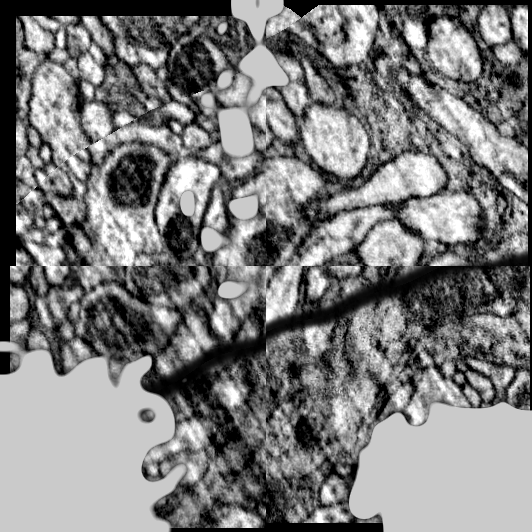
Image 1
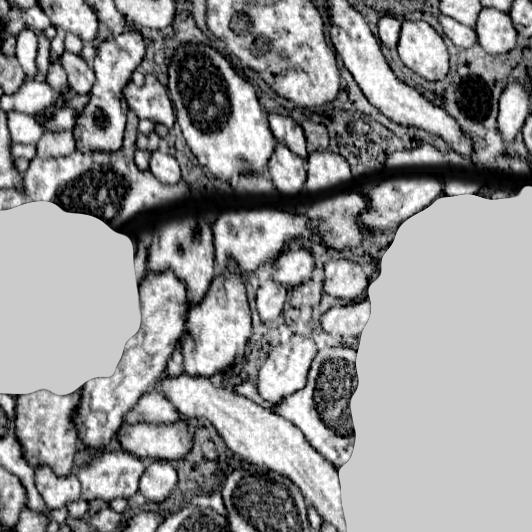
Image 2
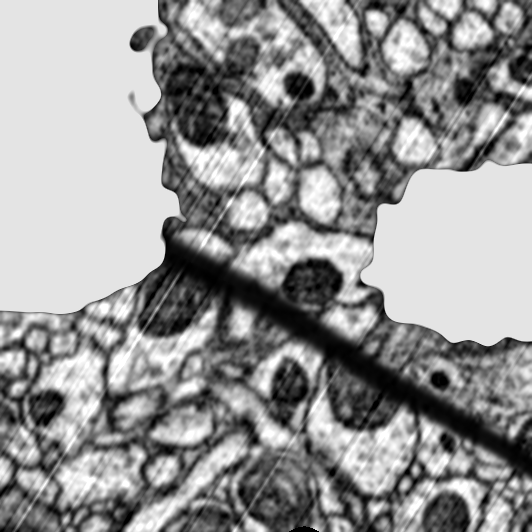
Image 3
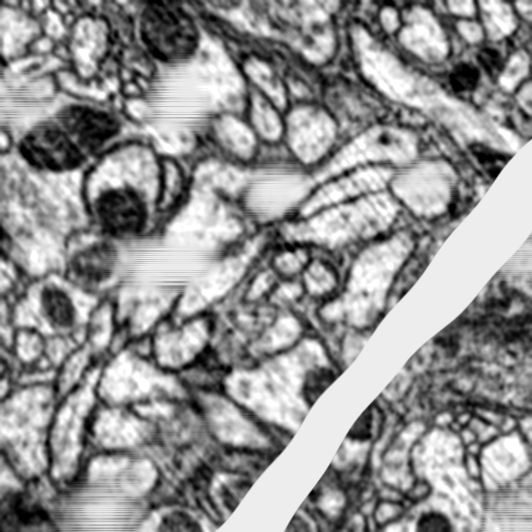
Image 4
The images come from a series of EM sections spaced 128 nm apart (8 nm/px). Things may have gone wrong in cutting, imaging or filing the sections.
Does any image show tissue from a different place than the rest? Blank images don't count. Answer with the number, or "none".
none

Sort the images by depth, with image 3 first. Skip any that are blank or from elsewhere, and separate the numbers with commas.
3, 2, 4, 1

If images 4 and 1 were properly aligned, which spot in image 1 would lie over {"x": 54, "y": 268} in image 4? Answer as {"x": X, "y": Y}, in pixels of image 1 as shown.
{"x": 108, "y": 287}

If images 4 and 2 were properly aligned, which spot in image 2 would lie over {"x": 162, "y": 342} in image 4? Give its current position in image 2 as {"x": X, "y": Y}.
{"x": 192, "y": 349}

